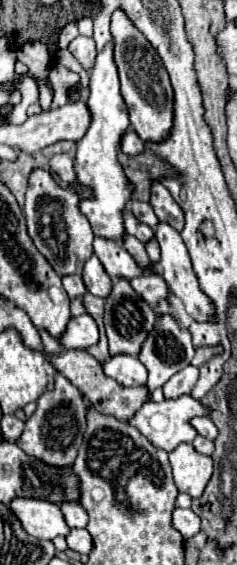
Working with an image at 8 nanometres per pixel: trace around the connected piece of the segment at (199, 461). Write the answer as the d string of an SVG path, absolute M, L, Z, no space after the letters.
M180 444L170 452L170 464L178 490L200 498L208 478L212 478L212 458L198 454L192 444Z

